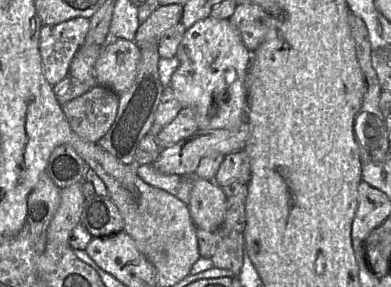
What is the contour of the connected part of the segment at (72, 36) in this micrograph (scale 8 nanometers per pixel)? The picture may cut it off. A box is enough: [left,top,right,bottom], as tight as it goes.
[39,17,90,86]

